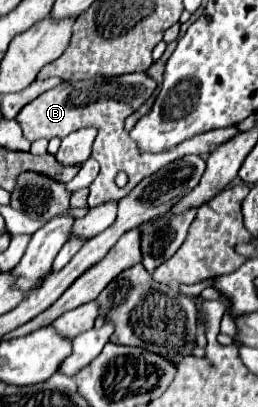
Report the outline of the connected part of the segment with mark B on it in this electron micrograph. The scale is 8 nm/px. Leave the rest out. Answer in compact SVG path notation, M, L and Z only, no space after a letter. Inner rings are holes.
M136 72L136 74L126 74L118 78L110 78L110 88L104 78L94 78L92 80L76 80L76 82L66 82L54 90L48 90L40 94L36 100L26 104L16 120L20 122L24 136L34 142L38 138L52 138L60 136L64 138L66 134L86 128L86 126L96 126L98 136L96 136L96 146L94 146L94 160L100 164L100 174L90 186L90 196L88 196L88 206L94 208L102 202L108 200L120 200L124 198L142 178L148 174L158 172L162 166L166 166L172 160L178 160L186 154L204 154L204 152L214 152L220 144L228 142L228 138L234 138L240 130L236 126L224 128L224 130L208 130L204 134L198 134L196 138L190 138L182 142L180 146L160 152L160 154L144 154L136 148L136 144L130 140L128 132L124 132L124 118L132 114L142 102L148 100L152 94L156 82L146 76L146 72ZM126 172L128 174L128 184L124 188L116 186L116 174Z

